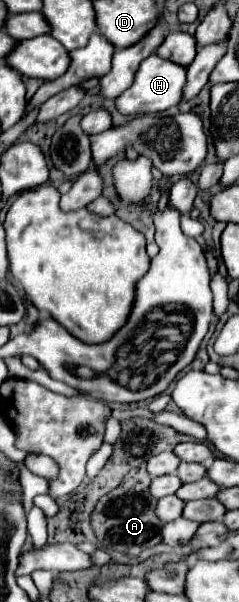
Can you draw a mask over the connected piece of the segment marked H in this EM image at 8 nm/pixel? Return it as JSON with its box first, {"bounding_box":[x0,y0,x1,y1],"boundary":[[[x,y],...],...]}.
{"bounding_box":[115,53,187,117],"boundary":[[[151,53],[151,57],[147,57],[141,63],[133,85],[127,91],[123,91],[115,103],[117,103],[119,113],[131,115],[131,117],[143,115],[143,113],[161,113],[161,111],[167,111],[181,103],[185,83],[187,83],[187,67],[183,67],[175,61],[163,59],[157,53]]]}

